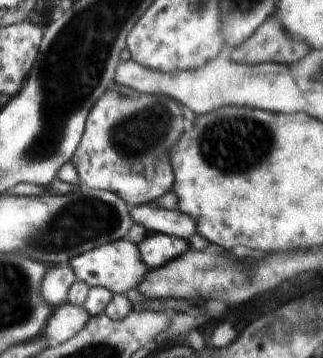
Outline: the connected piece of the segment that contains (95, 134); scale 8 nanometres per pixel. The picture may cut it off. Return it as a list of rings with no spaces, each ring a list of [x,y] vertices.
[[[116,85],[110,87],[100,98],[96,101],[96,104],[92,107],[90,114],[87,116],[85,123],[84,134],[82,135],[80,144],[77,151],[74,153],[71,160],[76,169],[78,170],[78,176],[83,189],[90,190],[108,190],[116,193],[129,207],[145,204],[153,204],[157,202],[159,197],[162,197],[167,192],[171,191],[174,186],[175,176],[173,168],[170,162],[172,149],[178,144],[180,137],[182,137],[184,131],[186,131],[186,120],[182,114],[182,107],[173,98],[163,94],[138,94],[136,98],[128,98],[124,95],[120,95]]]

